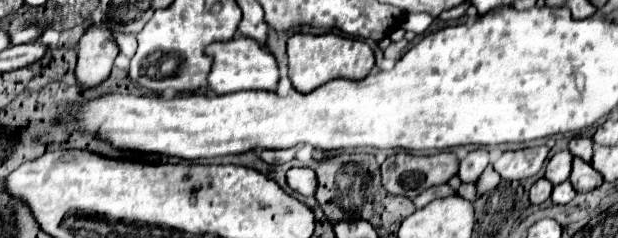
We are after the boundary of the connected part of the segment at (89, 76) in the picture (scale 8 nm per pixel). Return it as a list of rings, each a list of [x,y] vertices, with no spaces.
[[[91,27],[79,41],[79,61],[75,69],[79,87],[89,89],[101,85],[109,77],[117,53],[113,33]]]

